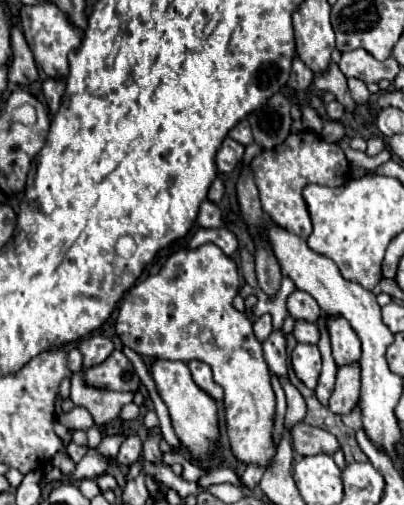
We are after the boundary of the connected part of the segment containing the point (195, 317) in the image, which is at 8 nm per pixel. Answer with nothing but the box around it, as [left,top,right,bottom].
[116,244,276,466]

